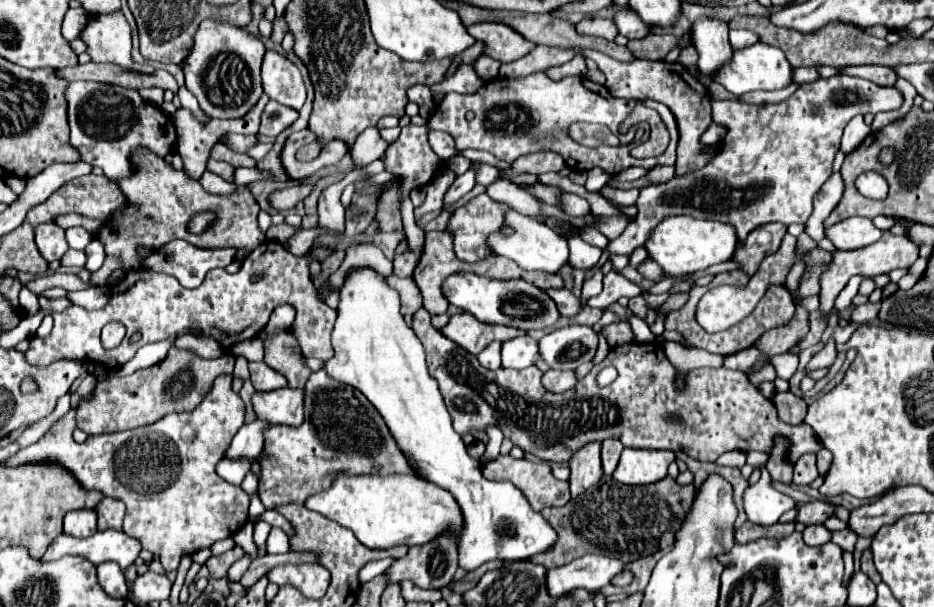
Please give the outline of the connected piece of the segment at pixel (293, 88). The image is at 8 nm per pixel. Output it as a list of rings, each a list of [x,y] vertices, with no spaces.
[[[267,50],[263,56],[261,78],[263,90],[269,94],[271,100],[301,110],[307,98],[305,82],[301,78],[299,68],[285,54],[277,50]]]

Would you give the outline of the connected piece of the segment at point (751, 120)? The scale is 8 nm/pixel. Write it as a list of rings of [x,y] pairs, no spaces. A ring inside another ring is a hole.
[[[839,74],[833,78],[819,78],[809,84],[801,84],[787,100],[777,104],[745,104],[737,100],[713,100],[711,102],[711,116],[715,124],[721,124],[727,128],[727,136],[715,154],[703,168],[673,176],[669,182],[663,182],[659,186],[643,188],[637,200],[637,218],[629,228],[613,240],[603,251],[599,262],[593,267],[594,274],[599,267],[609,258],[609,254],[625,254],[629,256],[637,246],[643,246],[647,240],[647,234],[657,226],[655,222],[661,222],[667,216],[675,214],[687,214],[693,218],[713,218],[719,222],[727,222],[737,230],[739,240],[745,240],[751,230],[757,226],[769,224],[769,222],[783,222],[789,224],[803,224],[807,222],[809,214],[813,212],[813,194],[825,184],[825,180],[833,172],[833,160],[839,150],[839,140],[843,134],[843,128],[849,124],[849,120],[857,114],[877,114],[877,112],[889,112],[899,110],[903,104],[903,94],[897,88],[883,88],[863,78],[853,78],[847,74]]]

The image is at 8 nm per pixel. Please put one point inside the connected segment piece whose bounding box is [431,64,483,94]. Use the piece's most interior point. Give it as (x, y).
(465, 80)

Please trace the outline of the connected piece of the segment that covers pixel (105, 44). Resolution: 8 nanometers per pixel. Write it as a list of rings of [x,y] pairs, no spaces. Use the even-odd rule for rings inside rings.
[[[121,10],[111,14],[91,14],[79,38],[87,44],[93,62],[111,62],[135,74],[153,74],[153,66],[137,64],[131,58],[131,28]]]

